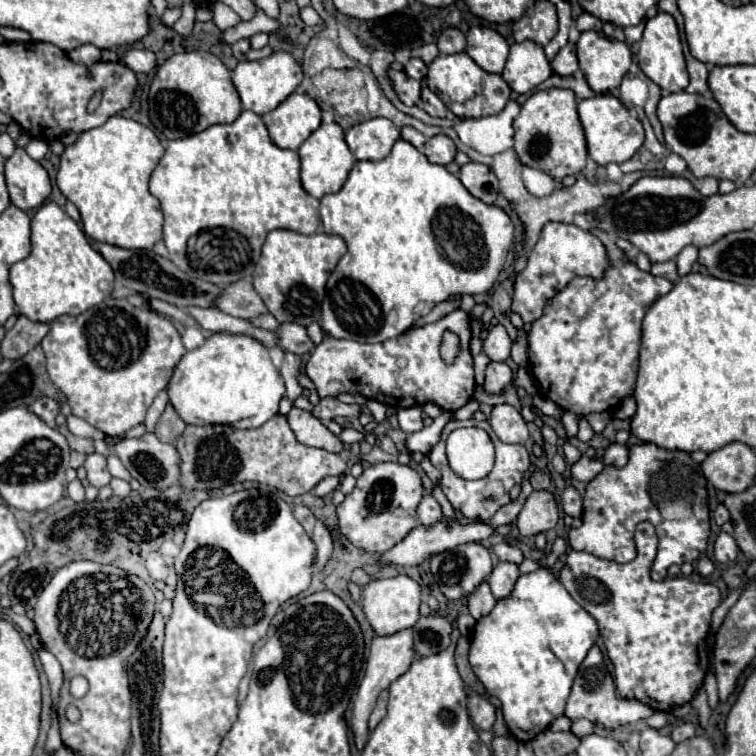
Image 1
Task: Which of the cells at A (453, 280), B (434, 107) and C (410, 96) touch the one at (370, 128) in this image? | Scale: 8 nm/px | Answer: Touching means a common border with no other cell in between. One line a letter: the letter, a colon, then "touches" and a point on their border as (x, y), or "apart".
A: touches (380, 159)
B: apart
C: apart

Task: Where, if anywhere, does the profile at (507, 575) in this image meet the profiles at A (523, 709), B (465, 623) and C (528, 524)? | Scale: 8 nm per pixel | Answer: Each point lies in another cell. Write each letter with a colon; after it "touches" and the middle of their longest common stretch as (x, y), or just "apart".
A: touches (512, 590)
B: apart
C: apart

